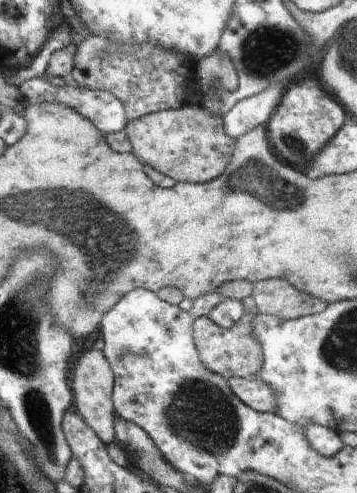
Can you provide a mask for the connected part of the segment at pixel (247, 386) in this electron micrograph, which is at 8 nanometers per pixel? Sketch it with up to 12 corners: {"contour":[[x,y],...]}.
{"contour":[[231,377],[232,393],[245,406],[278,412],[278,394],[257,377]]}

